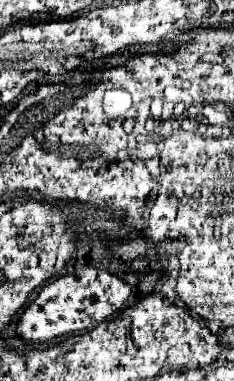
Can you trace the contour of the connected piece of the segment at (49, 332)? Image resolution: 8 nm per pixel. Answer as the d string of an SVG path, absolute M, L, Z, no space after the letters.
M76 267L74 271L44 285L44 289L36 297L36 301L20 317L16 331L24 339L48 341L48 339L54 339L64 333L92 329L98 323L102 323L106 317L110 317L112 313L122 309L124 303L128 301L130 293L132 293L130 285L106 269Z

